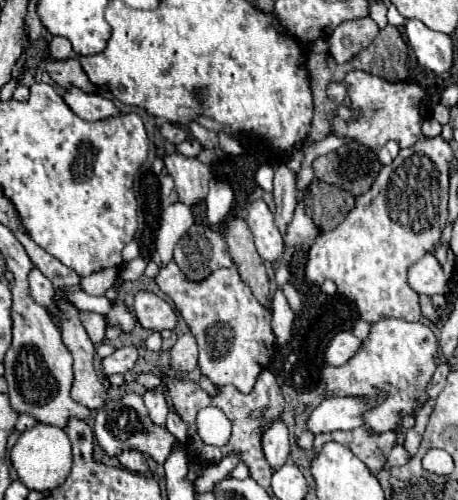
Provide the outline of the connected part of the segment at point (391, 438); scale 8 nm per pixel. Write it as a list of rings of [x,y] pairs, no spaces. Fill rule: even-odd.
[[[357,427],[351,431],[331,431],[331,433],[321,433],[315,437],[315,451],[323,447],[327,441],[337,441],[345,447],[349,447],[365,465],[371,473],[377,473],[383,469],[383,463],[389,455],[389,451],[395,447],[395,433],[375,433],[371,429]]]

